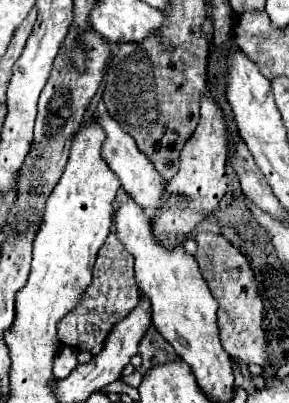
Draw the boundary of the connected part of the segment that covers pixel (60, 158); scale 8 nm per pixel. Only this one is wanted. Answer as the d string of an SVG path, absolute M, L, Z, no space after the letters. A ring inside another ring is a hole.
M70 27L68 31L68 37L66 41L62 43L60 47L60 53L54 61L54 69L50 73L50 79L46 83L46 87L42 89L40 93L40 101L38 101L38 117L36 117L36 125L34 125L34 141L38 143L36 149L32 149L24 161L24 169L22 169L22 179L20 179L20 199L18 199L18 209L30 209L34 207L38 213L44 211L44 203L48 199L48 195L52 193L56 181L60 179L62 171L64 171L64 165L66 165L66 159L68 159L68 153L70 153L70 141L74 137L74 133L78 131L82 119L84 119L84 113L86 113L86 107L90 103L90 99L96 95L96 89L104 77L104 65L106 65L106 59L110 55L110 49L106 45L106 41L96 35L96 31L88 29L82 33L82 41L86 45L86 73L76 73L74 67L70 67L64 59L64 53L72 47L72 41L74 37L78 35L78 31L74 27ZM30 167L34 167L38 173L30 173ZM34 187L38 191L36 197L32 197L28 193L28 189Z

